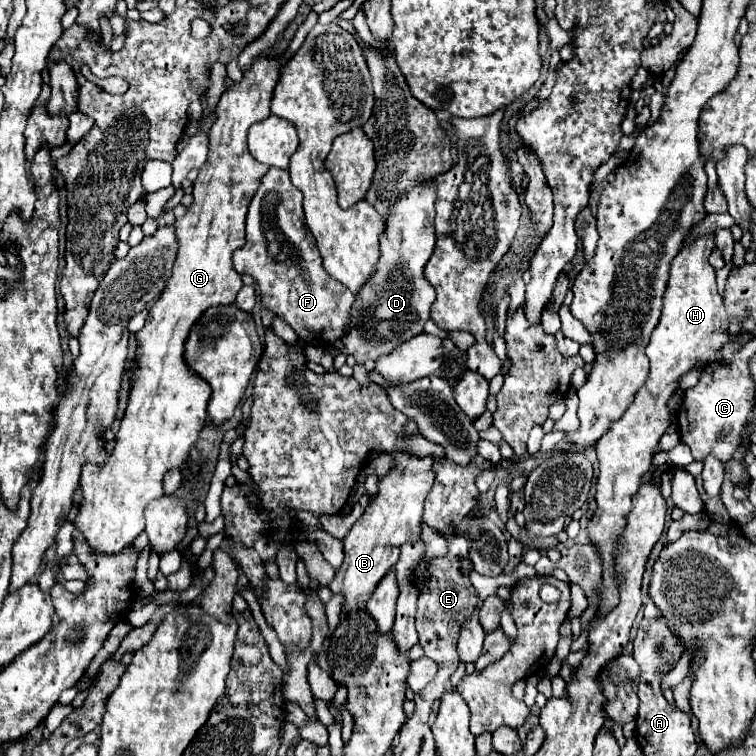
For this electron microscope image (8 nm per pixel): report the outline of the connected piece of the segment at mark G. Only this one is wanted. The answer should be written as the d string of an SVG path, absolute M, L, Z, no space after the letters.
M260 55L252 67L244 73L240 83L228 87L216 107L216 123L210 129L210 151L204 167L200 169L194 181L194 201L188 207L188 213L176 219L176 235L178 235L178 257L174 261L172 277L166 283L166 291L162 291L160 299L150 307L146 325L136 333L138 339L138 355L136 355L136 381L130 389L128 407L120 429L116 433L116 447L110 453L108 461L98 467L86 463L80 475L82 499L78 501L78 513L74 517L74 529L82 533L88 541L90 549L102 555L116 555L122 553L140 533L142 533L142 511L150 501L164 497L162 479L170 469L186 469L188 467L188 453L194 447L198 433L206 421L206 403L210 399L210 387L198 379L192 371L188 371L186 363L182 363L182 343L190 327L196 319L212 305L230 305L234 303L238 291L242 289L242 275L232 267L232 251L240 249L244 241L244 219L248 211L248 203L258 189L258 179L268 171L264 163L258 163L246 143L246 133L252 123L258 123L270 115L270 99L274 85L278 81L280 63L276 59L268 59Z

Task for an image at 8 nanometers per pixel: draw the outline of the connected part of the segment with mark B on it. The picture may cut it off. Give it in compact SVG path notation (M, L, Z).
M392 451L388 453L394 459L394 467L388 471L388 475L378 479L378 493L368 501L364 513L358 517L358 521L350 527L350 531L346 533L346 537L342 539L344 543L344 561L342 565L336 569L336 575L332 579L332 583L328 585L332 593L342 593L344 595L344 603L342 603L342 617L350 615L350 613L358 613L366 609L366 601L370 599L374 587L378 585L378 581L394 567L394 563L400 557L400 549L404 543L412 543L418 541L422 535L422 509L424 509L424 497L428 495L428 491L434 485L434 457L414 457L406 451Z

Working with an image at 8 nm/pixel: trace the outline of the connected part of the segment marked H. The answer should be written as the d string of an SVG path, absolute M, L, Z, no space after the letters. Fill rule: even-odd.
M704 235L704 237L698 237L690 247L682 247L680 253L674 257L674 263L670 267L670 283L668 283L668 289L666 289L666 295L664 295L662 317L660 317L660 321L658 321L658 325L656 325L656 329L650 337L650 343L646 345L646 357L650 359L648 379L636 391L634 401L622 413L622 417L618 421L614 421L610 431L606 435L602 435L602 439L598 439L598 443L596 443L596 453L598 453L598 461L600 461L600 475L596 479L596 503L598 503L598 507L592 515L592 519L588 521L588 539L596 547L596 553L602 561L602 583L596 589L596 597L598 597L596 619L606 617L618 605L620 577L616 573L616 551L618 551L618 543L622 539L622 531L626 529L628 513L632 511L632 495L638 493L644 473L648 473L652 469L652 457L658 449L658 443L660 443L662 435L674 423L674 411L668 407L668 401L674 397L680 377L684 373L692 371L698 361L714 363L716 361L716 351L730 337L728 335L726 307L724 307L724 301L722 301L722 297L718 295L718 289L716 289L714 269L708 263L708 255L710 255L712 247L714 247L712 235Z

